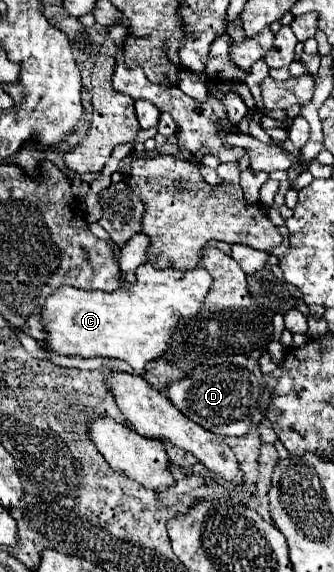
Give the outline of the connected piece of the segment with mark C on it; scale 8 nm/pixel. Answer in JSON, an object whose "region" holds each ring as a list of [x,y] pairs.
{"region":[[[144,263],[136,269],[136,283],[128,289],[120,287],[112,293],[84,291],[72,285],[60,285],[56,293],[46,299],[42,309],[42,327],[46,333],[44,347],[52,355],[66,357],[108,357],[126,361],[134,373],[160,357],[170,343],[178,319],[194,317],[204,307],[204,297],[210,291],[212,277],[206,269],[190,271],[154,269]]]}

